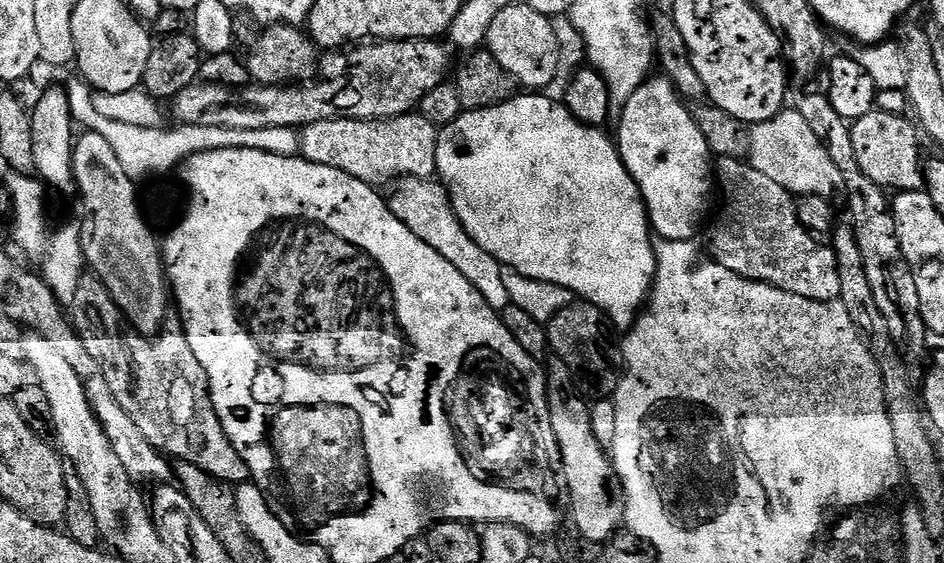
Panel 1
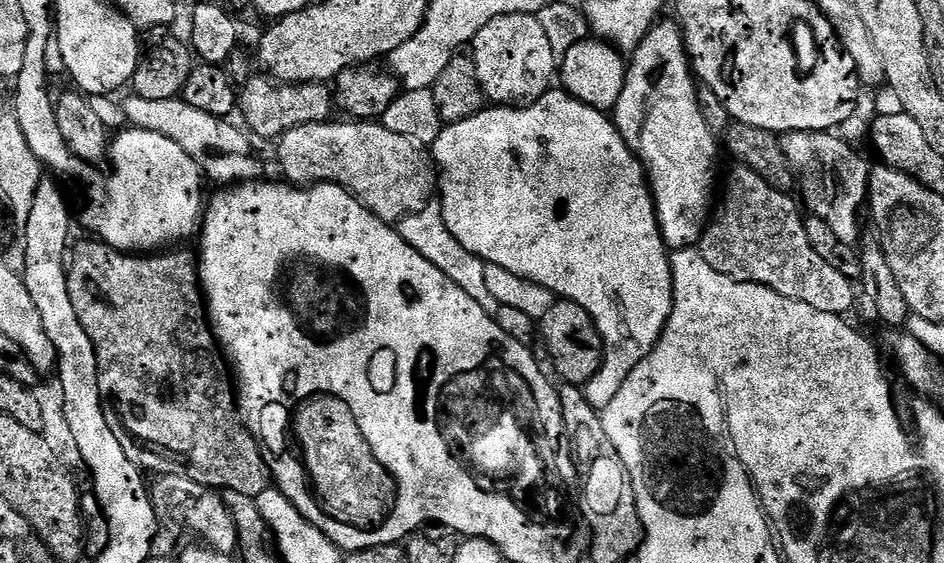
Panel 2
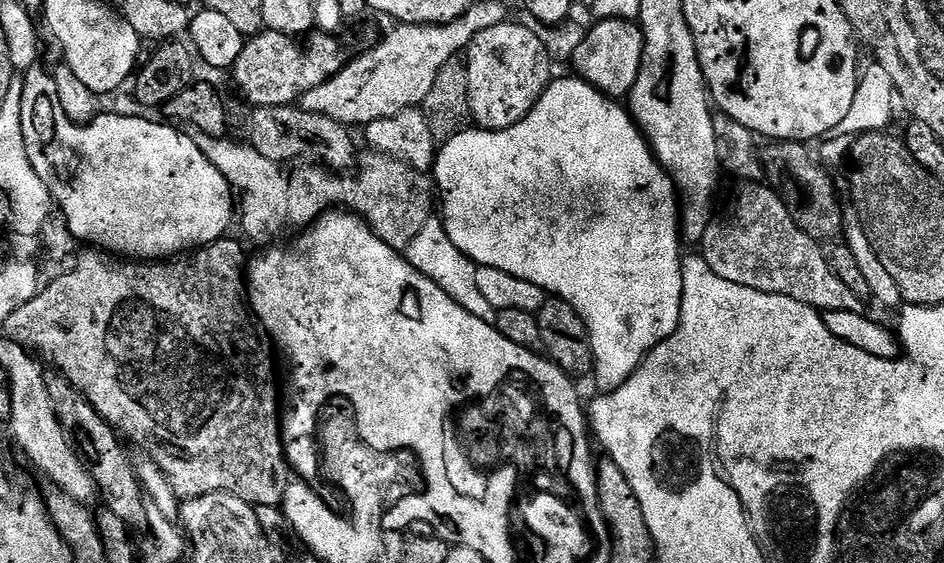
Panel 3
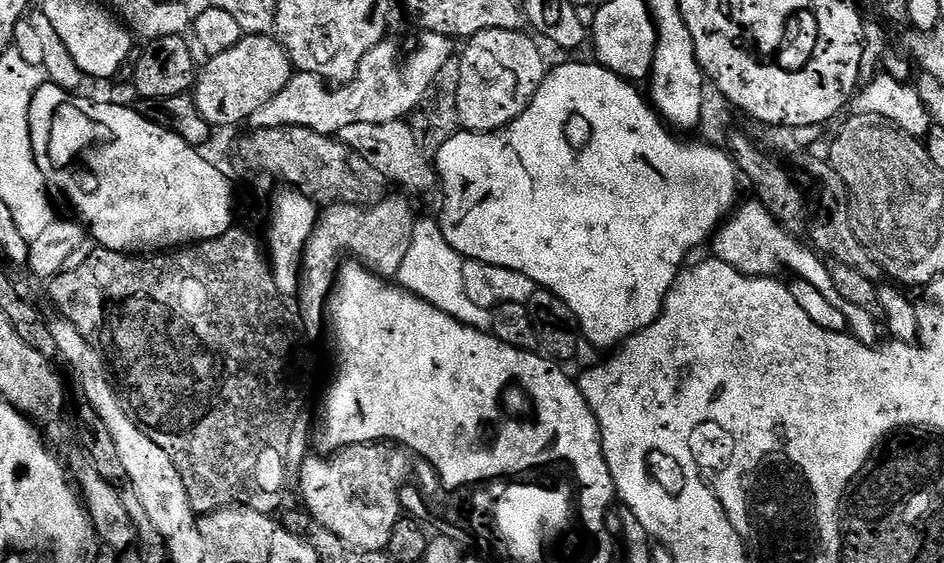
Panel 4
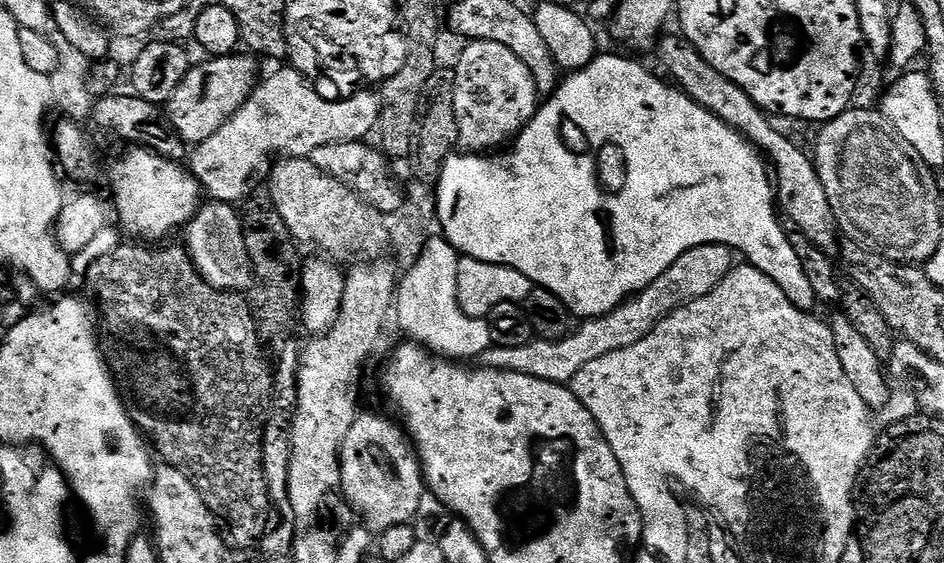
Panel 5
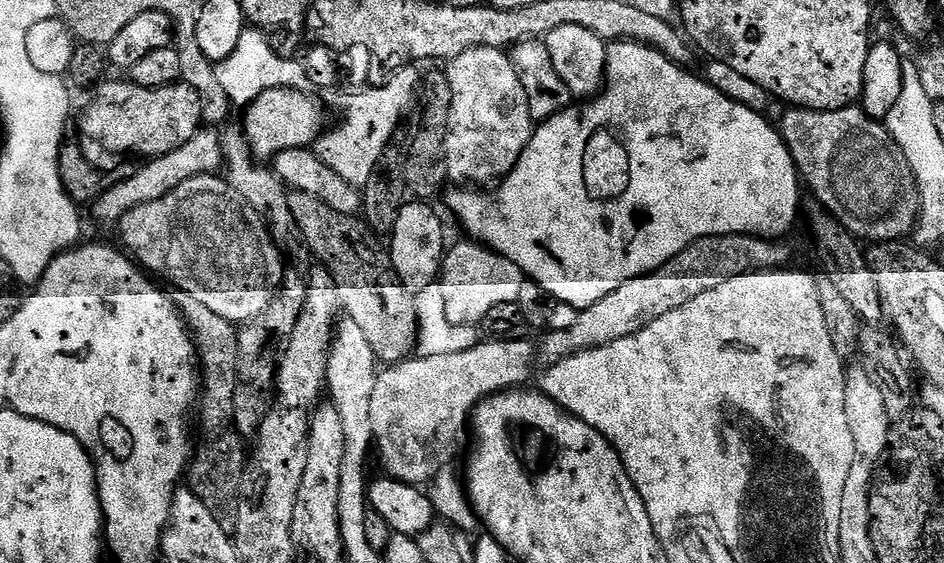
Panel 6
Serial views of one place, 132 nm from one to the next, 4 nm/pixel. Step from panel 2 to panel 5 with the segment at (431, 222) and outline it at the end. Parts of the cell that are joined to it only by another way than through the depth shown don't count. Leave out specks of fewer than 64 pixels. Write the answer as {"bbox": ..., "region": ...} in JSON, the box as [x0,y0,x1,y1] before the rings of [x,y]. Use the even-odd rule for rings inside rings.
{"bbox":[394,234,493,362],"region":[[[436,234],[426,242],[422,252],[417,255],[417,262],[413,268],[405,271],[399,277],[394,301],[394,316],[400,319],[400,328],[405,332],[411,343],[419,344],[421,348],[427,348],[429,352],[440,358],[447,358],[453,362],[472,362],[488,348],[493,347],[490,338],[490,326],[487,319],[479,320],[470,318],[460,309],[458,302],[458,262],[461,253],[443,235]]]}

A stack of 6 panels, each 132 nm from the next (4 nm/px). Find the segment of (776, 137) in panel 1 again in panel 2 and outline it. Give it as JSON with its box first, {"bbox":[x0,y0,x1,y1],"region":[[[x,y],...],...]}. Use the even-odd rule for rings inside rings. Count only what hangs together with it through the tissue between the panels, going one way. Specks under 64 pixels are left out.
{"bbox":[780,132,870,246],"region":[[[790,132],[781,139],[780,145],[786,156],[786,162],[792,167],[793,177],[800,184],[800,192],[804,195],[802,204],[811,215],[822,218],[822,222],[830,225],[830,230],[838,234],[838,242],[849,246],[861,243],[860,211],[865,211],[868,198],[868,173],[870,164],[867,164],[850,145],[839,140],[832,132]]]}

